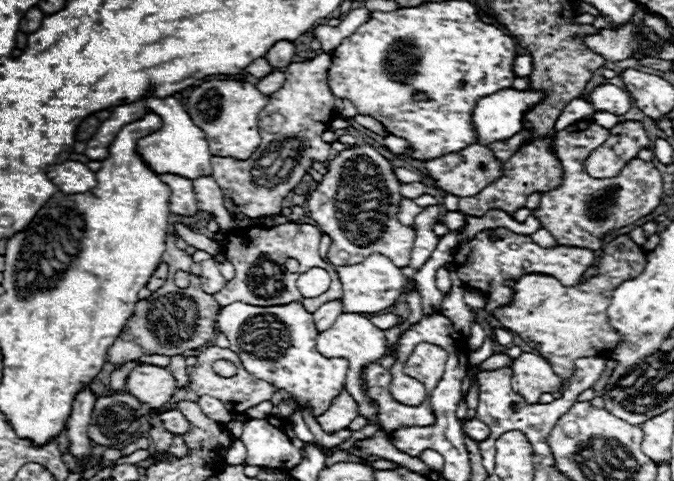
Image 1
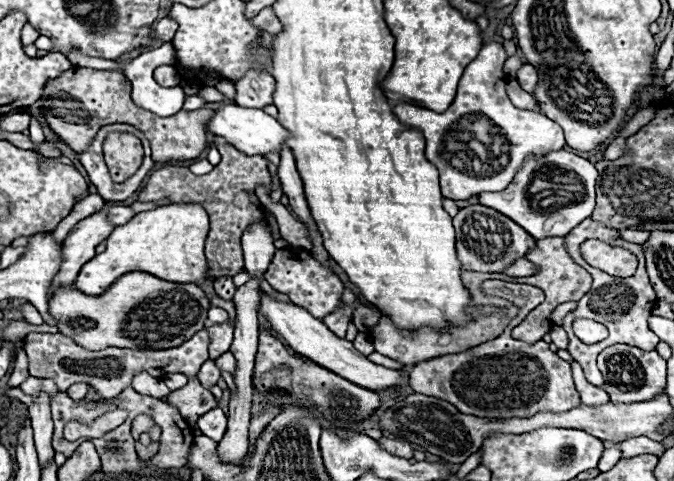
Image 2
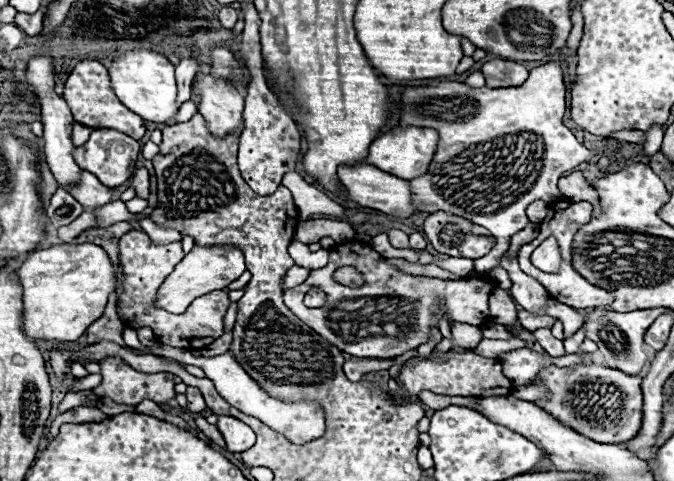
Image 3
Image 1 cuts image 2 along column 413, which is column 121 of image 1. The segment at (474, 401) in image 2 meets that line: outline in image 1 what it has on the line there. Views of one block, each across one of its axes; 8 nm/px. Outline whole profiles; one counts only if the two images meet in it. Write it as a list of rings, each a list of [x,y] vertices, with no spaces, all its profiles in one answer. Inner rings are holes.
[[[126,362],[124,366],[120,366],[120,368],[116,368],[114,372],[112,372],[112,376],[110,376],[110,390],[124,390],[124,384],[126,384],[126,374],[134,368],[134,366],[138,366],[136,362]]]

